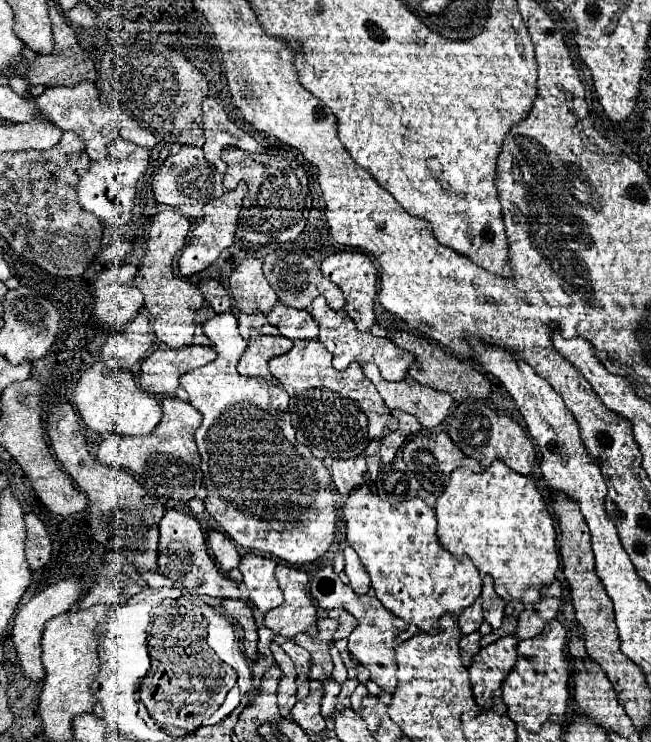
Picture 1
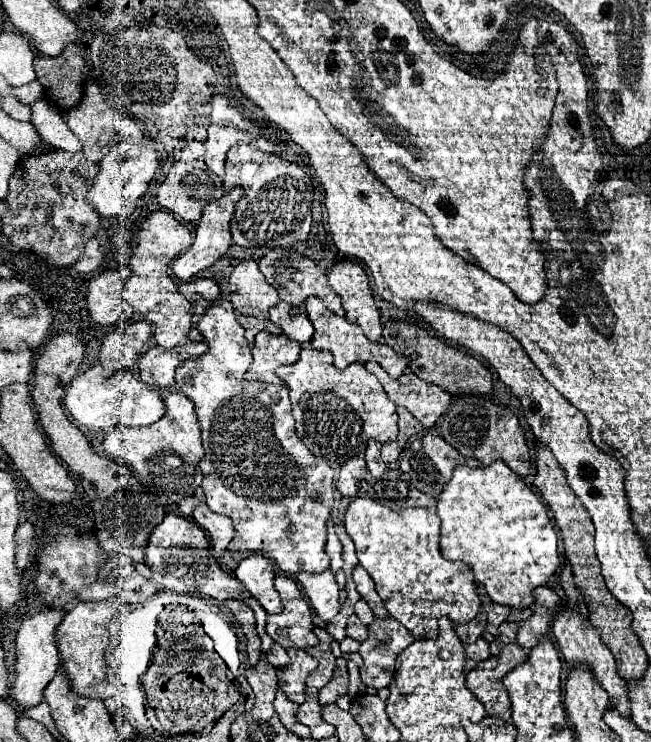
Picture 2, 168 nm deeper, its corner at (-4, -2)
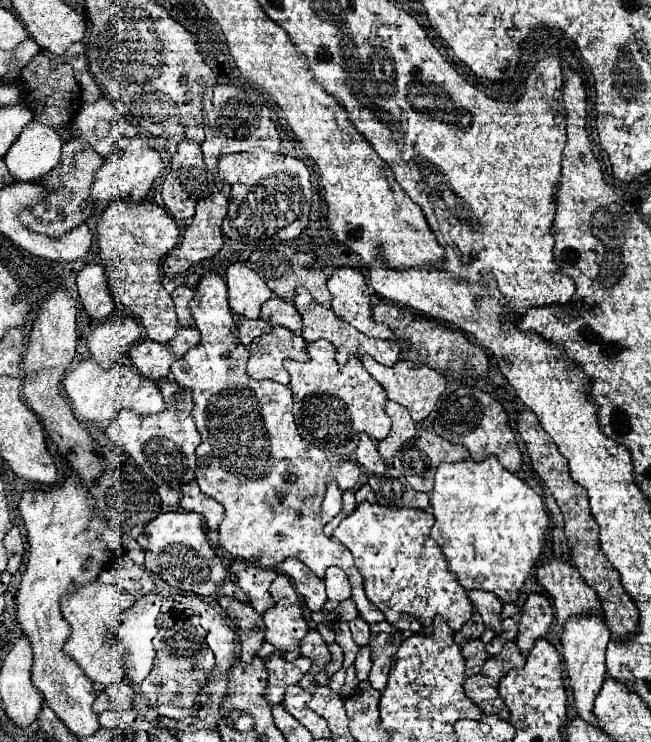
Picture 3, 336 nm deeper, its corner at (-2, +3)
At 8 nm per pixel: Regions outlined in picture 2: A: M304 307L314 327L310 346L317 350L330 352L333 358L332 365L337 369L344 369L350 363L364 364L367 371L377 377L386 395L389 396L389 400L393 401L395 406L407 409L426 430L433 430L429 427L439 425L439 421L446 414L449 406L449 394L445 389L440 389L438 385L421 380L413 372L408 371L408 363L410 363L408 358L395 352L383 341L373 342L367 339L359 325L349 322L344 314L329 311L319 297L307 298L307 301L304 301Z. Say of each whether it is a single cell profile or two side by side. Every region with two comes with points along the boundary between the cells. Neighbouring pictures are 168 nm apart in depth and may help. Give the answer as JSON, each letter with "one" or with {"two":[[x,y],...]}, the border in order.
{"A":{"two":[[364,364],[368,360],[375,361],[394,378],[407,371]]}}

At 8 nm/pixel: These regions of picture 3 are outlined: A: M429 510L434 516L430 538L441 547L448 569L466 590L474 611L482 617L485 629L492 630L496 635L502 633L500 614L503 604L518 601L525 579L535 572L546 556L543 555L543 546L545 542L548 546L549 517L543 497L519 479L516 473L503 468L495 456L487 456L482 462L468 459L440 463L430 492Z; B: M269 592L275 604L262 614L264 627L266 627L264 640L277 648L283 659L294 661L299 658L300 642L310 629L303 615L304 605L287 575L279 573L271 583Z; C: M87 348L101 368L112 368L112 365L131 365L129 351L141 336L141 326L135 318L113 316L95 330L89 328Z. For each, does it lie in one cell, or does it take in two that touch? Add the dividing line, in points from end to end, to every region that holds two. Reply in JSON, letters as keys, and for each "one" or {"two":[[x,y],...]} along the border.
{"A":{"two":[[466,591],[474,588],[484,589],[490,591],[503,603]]},"B":"one","C":"one"}

